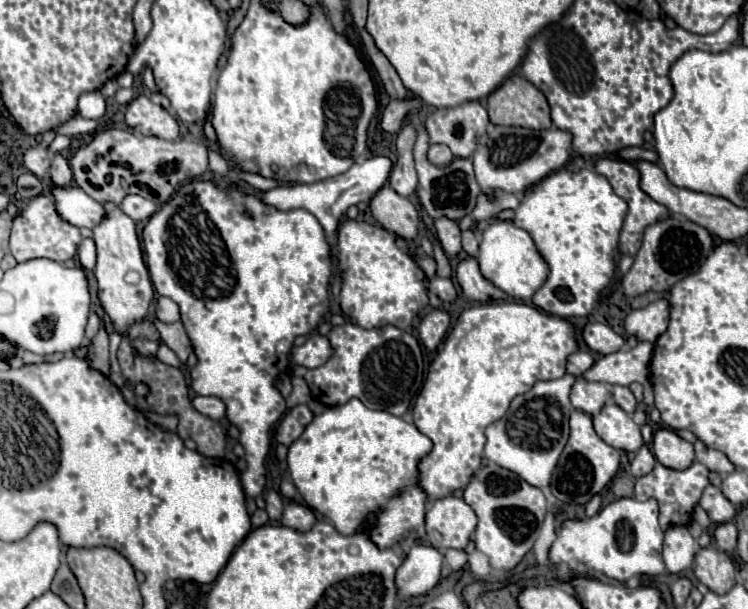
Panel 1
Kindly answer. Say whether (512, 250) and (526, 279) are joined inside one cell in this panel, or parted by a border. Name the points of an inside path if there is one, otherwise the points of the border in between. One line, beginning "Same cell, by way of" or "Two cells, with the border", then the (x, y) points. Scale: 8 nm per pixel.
Same cell, by way of (516, 276)

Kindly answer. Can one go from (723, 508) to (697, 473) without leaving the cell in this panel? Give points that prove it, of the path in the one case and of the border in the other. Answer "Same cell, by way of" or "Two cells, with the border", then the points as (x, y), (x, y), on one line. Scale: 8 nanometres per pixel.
Two cells, with the border (699, 505), (699, 501), (702, 497), (703, 491), (712, 482)

